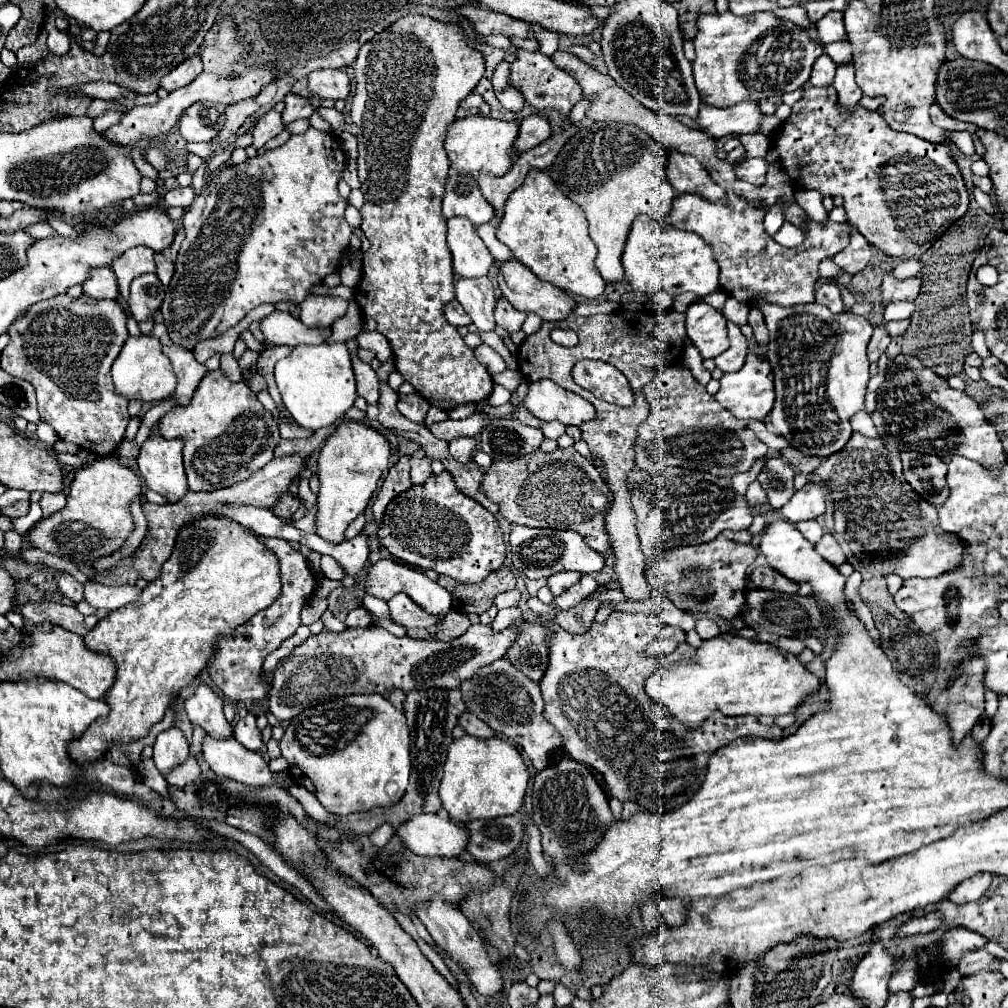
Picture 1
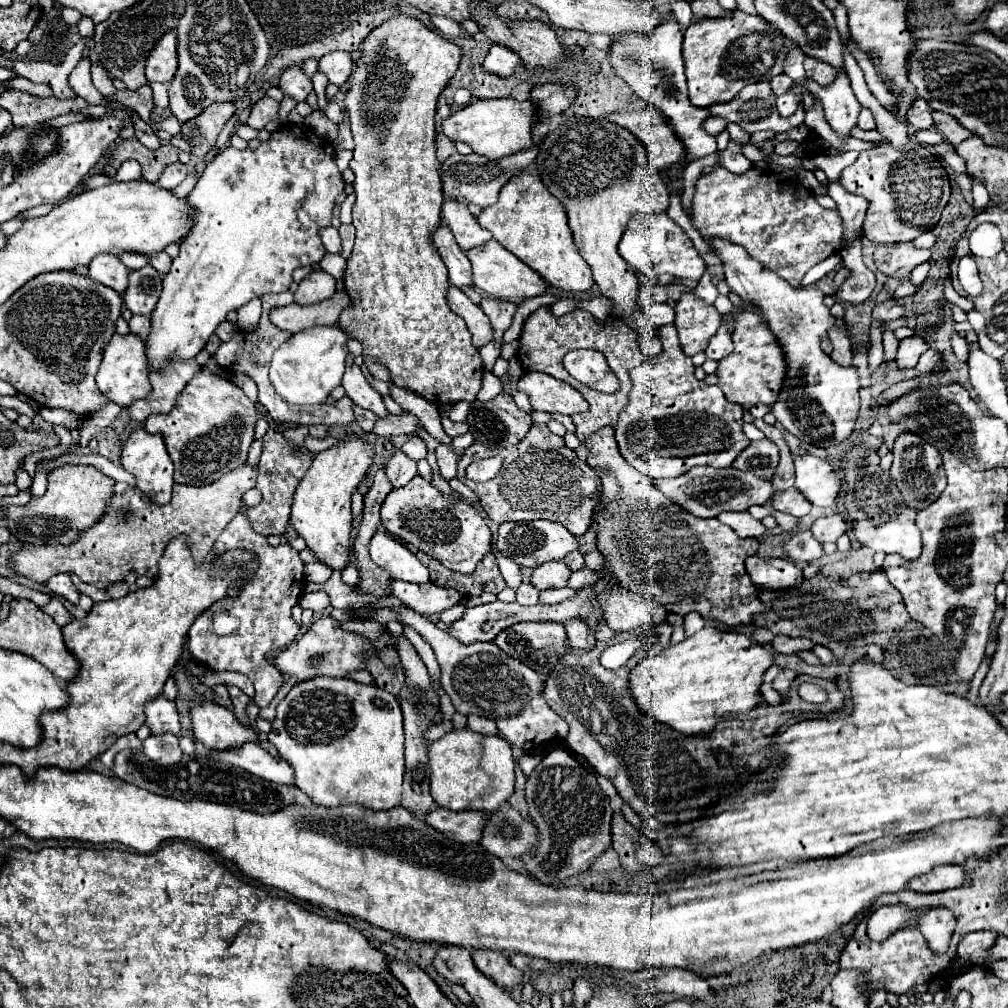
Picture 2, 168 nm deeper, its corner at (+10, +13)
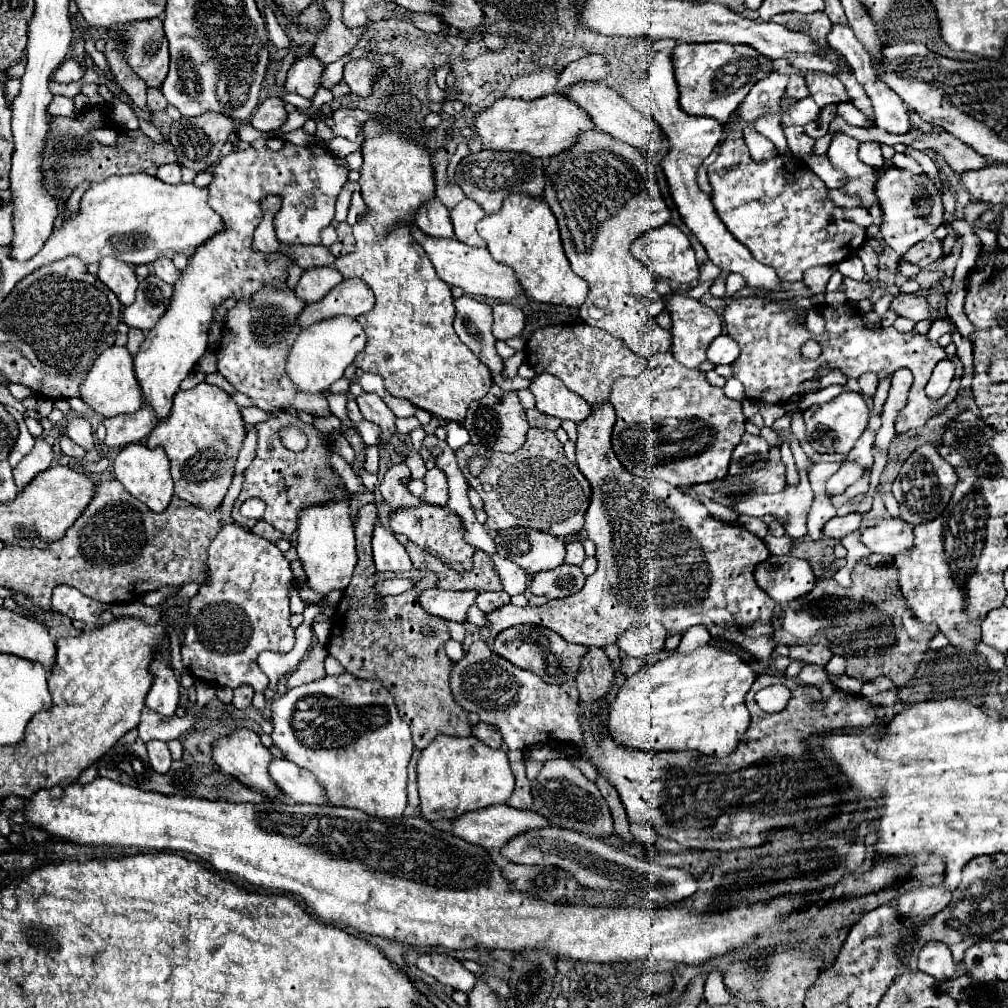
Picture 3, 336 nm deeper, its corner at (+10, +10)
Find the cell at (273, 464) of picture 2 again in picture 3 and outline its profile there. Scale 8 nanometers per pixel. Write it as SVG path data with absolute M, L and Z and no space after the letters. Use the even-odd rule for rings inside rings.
M273 411L271 417L263 423L257 425L259 429L259 443L257 443L257 455L253 459L253 463L247 467L245 471L245 483L243 489L239 493L239 497L235 499L233 505L233 519L247 527L253 529L257 519L247 519L241 517L239 507L245 499L249 497L259 497L261 501L265 501L265 515L263 521L267 521L269 525L273 525L277 531L281 531L283 535L291 535L295 531L295 523L297 523L297 507L305 507L305 503L317 503L325 497L327 493L327 479L329 479L329 497L333 497L335 493L341 495L341 491L345 491L345 485L341 481L341 477L337 473L333 475L325 475L325 471L333 471L327 463L327 447L321 443L321 435L317 433L317 429L313 425L305 425L301 419L293 417L287 411ZM295 425L301 431L305 431L309 445L301 451L301 453L291 453L287 447L283 447L281 443L281 435L279 431L283 427Z

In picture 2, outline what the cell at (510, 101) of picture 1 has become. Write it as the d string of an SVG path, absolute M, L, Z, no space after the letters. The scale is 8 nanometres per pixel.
M491 44L483 68L501 76L501 78L507 78L513 74L517 62L521 62L521 58L511 48L505 48L501 44Z

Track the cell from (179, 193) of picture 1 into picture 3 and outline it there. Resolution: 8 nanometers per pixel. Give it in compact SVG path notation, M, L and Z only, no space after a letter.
M177 163L161 165L157 171L157 179L165 181L165 183L181 183L181 167Z

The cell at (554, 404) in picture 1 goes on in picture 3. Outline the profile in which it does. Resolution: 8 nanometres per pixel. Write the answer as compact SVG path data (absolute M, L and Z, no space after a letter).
M549 373L535 375L529 389L537 401L535 407L545 415L553 415L559 419L571 419L575 423L591 415L591 407L585 403L585 399L577 397L557 377Z

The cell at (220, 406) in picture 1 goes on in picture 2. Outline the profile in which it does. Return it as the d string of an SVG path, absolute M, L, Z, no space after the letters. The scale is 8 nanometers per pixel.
M203 368L189 386L181 390L175 408L169 414L149 416L145 430L163 436L167 452L175 464L175 482L201 486L213 484L223 474L245 464L257 418L255 404L241 388Z

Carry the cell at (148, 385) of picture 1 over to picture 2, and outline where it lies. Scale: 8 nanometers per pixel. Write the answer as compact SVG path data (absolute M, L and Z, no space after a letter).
M115 334L103 352L103 360L101 360L99 372L95 376L95 382L97 382L97 388L101 390L101 394L109 402L115 402L117 406L123 406L123 408L131 406L131 402L135 402L135 400L145 398L151 392L145 342L135 334L127 334L127 336Z

